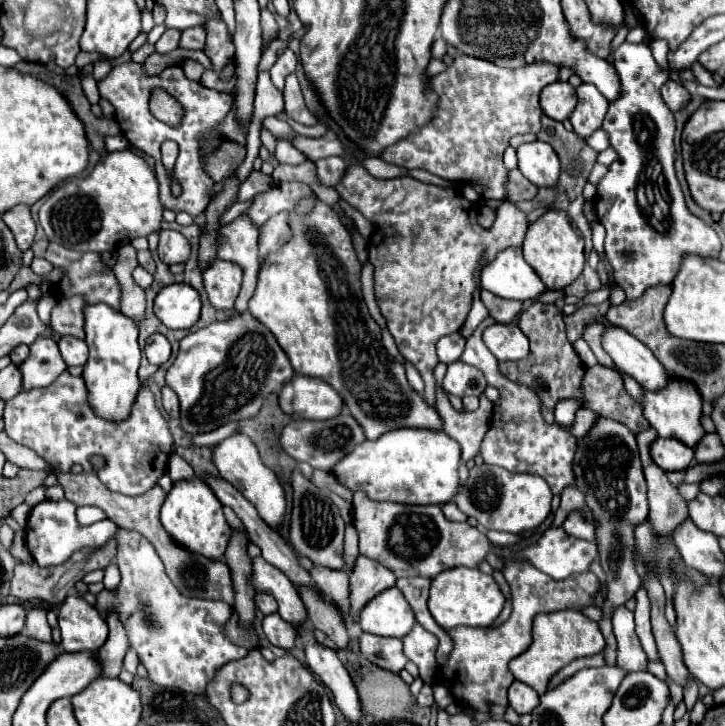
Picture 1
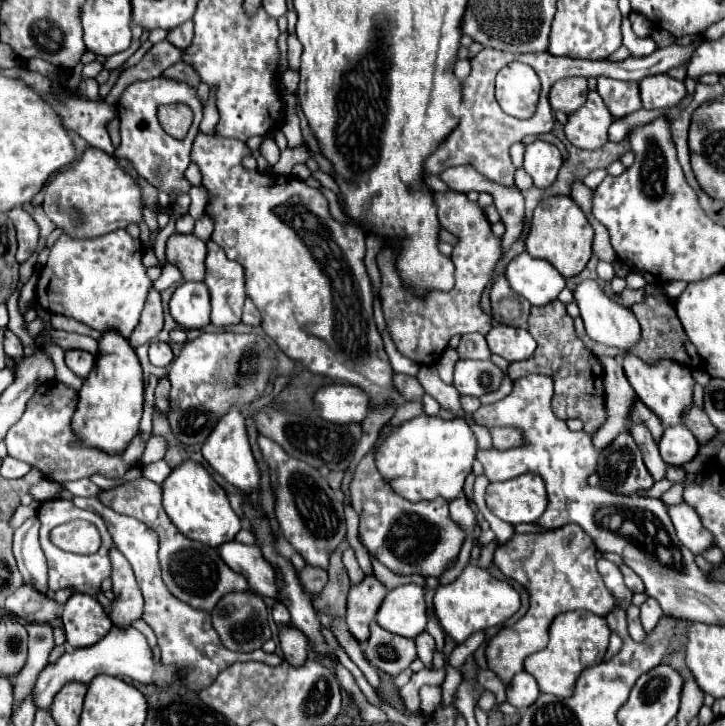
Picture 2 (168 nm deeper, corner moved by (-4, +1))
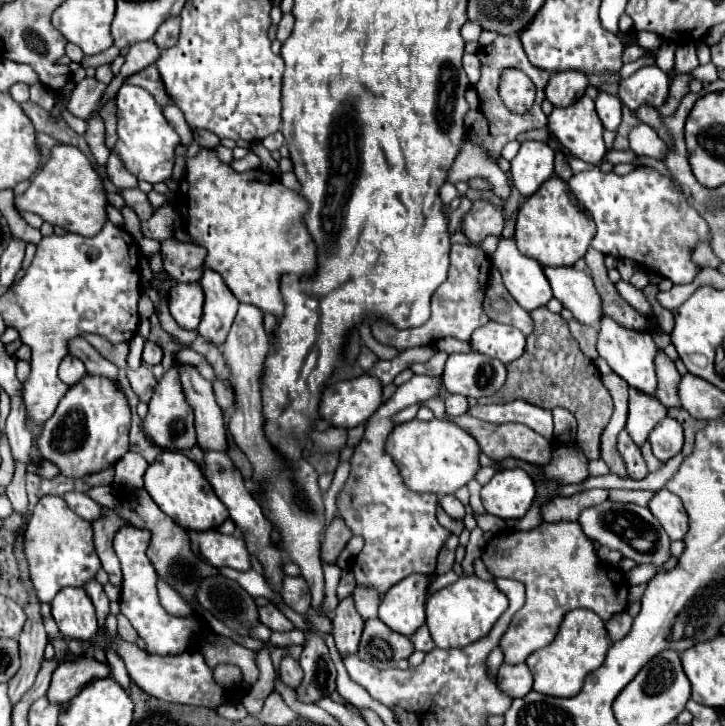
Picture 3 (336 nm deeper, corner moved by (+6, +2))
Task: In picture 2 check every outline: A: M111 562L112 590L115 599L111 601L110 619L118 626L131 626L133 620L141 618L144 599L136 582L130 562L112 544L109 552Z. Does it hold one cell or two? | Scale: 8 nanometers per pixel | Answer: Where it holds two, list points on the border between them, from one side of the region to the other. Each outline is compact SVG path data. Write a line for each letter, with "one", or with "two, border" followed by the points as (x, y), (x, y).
A: one

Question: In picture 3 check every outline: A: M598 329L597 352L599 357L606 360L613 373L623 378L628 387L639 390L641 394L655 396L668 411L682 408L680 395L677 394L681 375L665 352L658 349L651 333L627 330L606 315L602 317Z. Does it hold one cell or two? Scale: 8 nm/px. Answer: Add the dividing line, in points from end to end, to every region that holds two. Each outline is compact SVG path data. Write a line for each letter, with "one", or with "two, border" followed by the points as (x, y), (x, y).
A: two, border (659, 349), (654, 360), (657, 378), (655, 395)

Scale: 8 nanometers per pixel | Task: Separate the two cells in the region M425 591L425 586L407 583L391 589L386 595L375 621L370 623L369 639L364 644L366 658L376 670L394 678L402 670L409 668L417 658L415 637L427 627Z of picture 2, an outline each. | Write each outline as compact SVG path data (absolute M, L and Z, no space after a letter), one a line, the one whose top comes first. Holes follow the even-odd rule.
M407 583L391 589L375 620L390 633L415 638L427 627L425 591L425 586L417 583Z
M375 620L370 623L370 635L364 644L366 658L376 670L391 677L410 667L417 658L415 638L390 633Z

